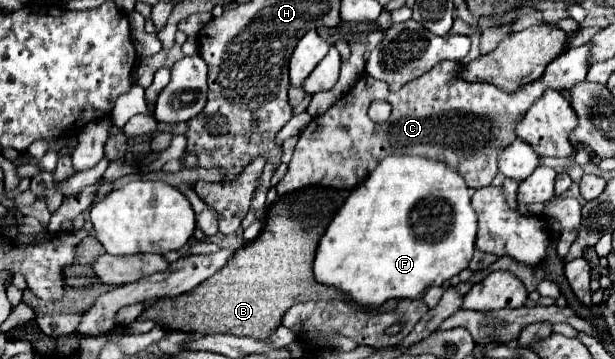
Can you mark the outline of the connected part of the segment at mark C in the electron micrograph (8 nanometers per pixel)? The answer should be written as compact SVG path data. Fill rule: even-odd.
M589 44L569 48L545 68L541 78L509 94L493 84L465 82L459 76L459 62L439 62L439 66L397 92L391 92L385 82L365 74L339 102L335 102L325 114L315 116L301 132L289 170L277 184L277 194L287 194L311 184L353 190L371 174L383 156L391 154L435 158L459 172L469 188L491 186L499 172L497 158L501 150L517 138L515 124L525 118L527 110L543 96L545 90L563 92L583 82L589 68L587 58ZM379 98L393 106L389 120L381 124L367 116L369 104Z

